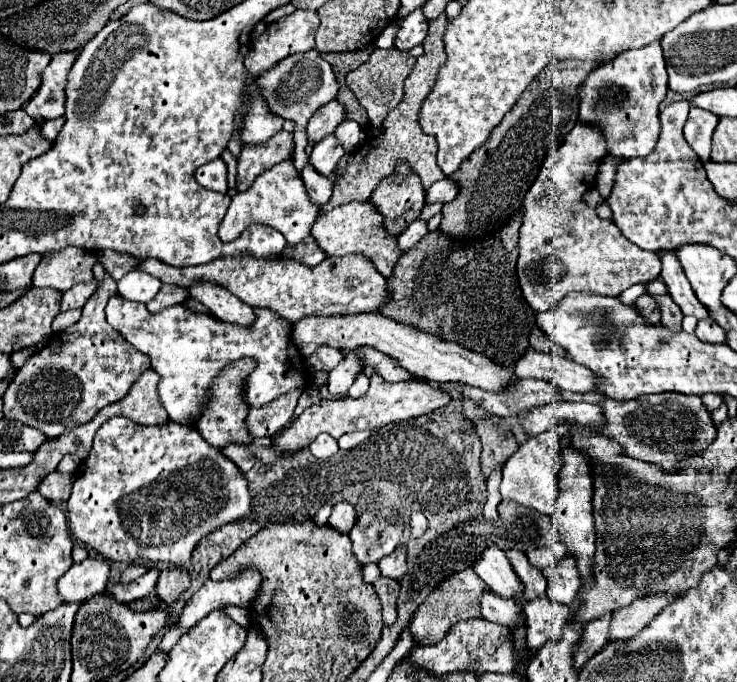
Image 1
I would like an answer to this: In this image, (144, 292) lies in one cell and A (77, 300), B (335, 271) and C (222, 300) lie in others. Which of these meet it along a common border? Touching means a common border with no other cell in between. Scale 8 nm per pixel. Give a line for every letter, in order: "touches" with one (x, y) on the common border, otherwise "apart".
A: apart
B: touches (150, 273)
C: apart

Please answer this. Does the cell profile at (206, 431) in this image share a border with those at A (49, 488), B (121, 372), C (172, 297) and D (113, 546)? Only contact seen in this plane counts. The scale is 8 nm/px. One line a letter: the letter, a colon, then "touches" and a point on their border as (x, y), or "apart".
A: apart
B: apart
C: apart
D: touches (205, 439)

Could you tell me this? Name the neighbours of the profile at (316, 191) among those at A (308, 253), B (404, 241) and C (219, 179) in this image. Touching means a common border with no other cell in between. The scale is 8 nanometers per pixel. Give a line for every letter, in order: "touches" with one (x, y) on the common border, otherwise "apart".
A: apart
B: apart
C: apart

